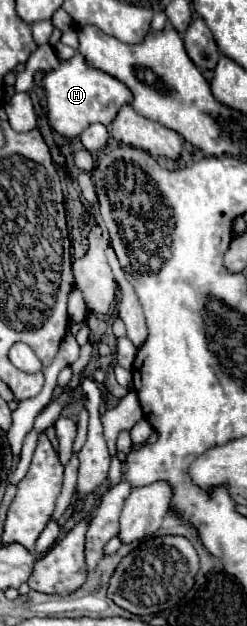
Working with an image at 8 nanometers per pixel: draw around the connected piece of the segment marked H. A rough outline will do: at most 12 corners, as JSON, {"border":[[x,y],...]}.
{"border":[[80,52],[46,72],[50,126],[66,140],[108,126],[130,88]]}

